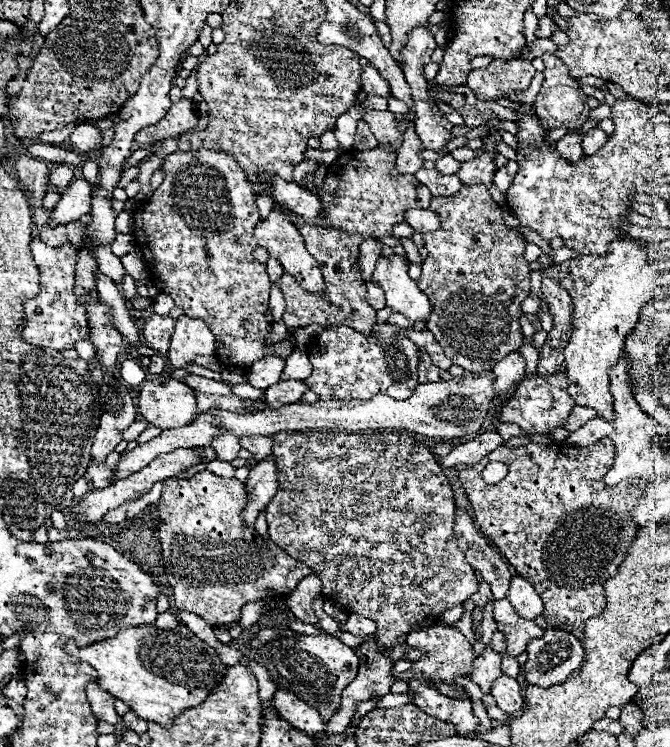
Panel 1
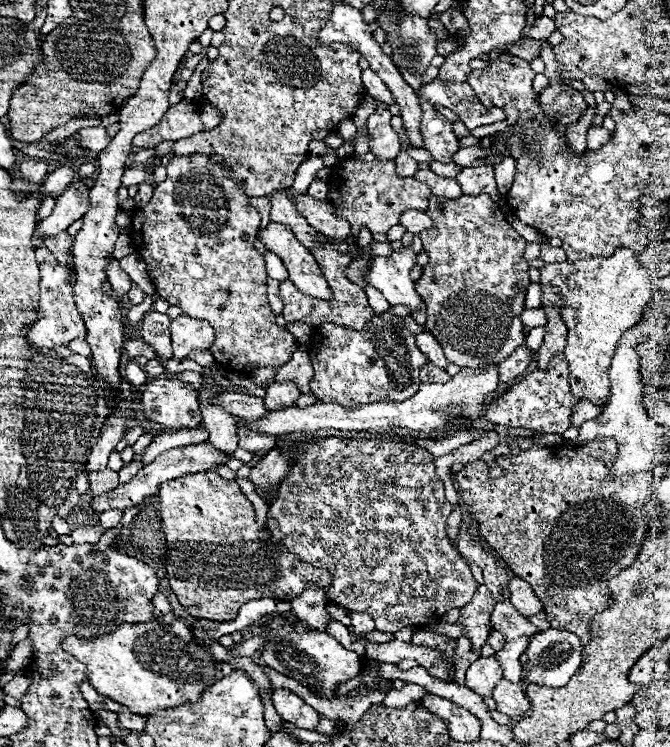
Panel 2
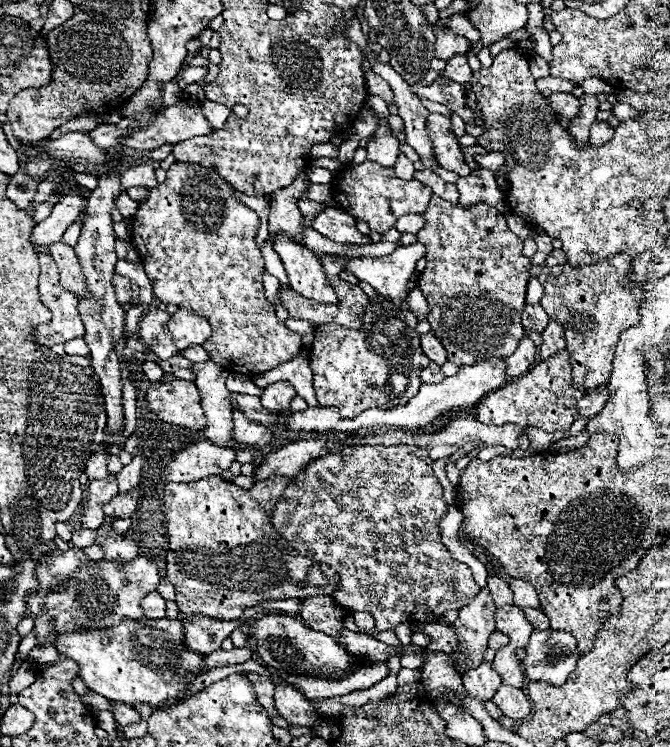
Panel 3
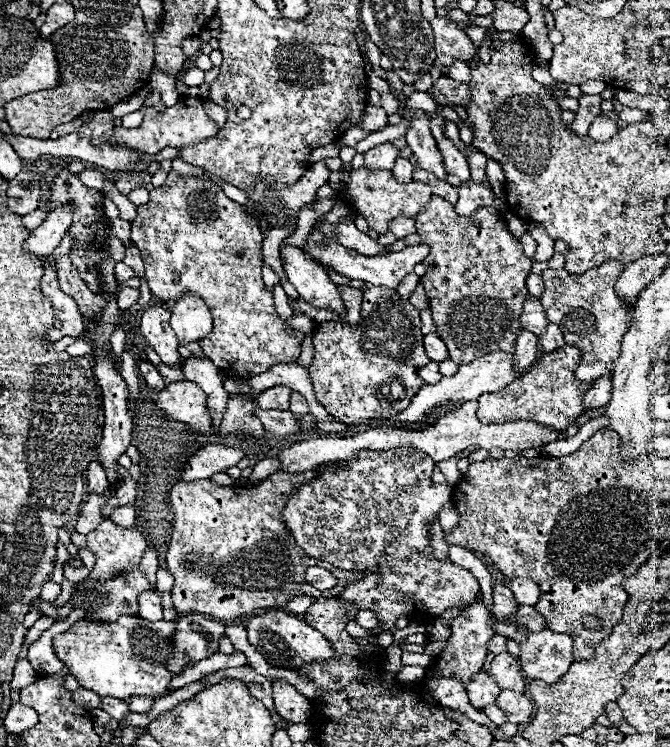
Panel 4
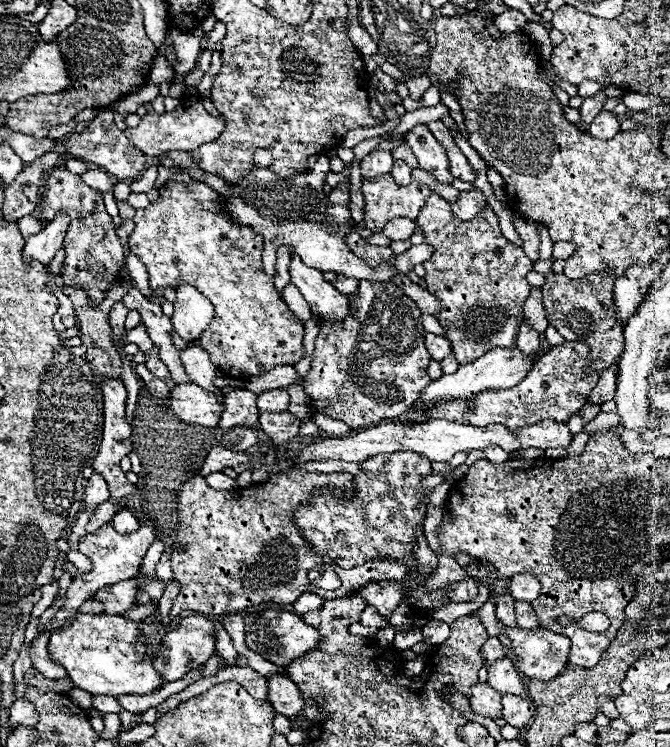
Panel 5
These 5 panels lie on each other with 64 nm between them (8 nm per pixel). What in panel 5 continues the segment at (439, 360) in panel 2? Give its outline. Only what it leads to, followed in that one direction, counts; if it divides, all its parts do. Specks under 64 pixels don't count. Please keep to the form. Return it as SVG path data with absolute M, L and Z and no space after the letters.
M426 334L426 350L432 354L432 358L440 358L444 360L450 352L452 352L452 346L446 338L442 336L436 336L436 334Z

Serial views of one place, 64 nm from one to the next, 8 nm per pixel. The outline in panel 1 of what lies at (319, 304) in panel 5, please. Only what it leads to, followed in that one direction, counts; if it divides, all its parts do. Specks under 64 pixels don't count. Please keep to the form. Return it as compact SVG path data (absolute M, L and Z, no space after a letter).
M272 210L270 216L262 222L256 224L254 228L254 238L258 240L258 246L264 246L270 256L278 258L280 264L284 266L284 270L296 278L296 282L310 294L322 294L326 290L326 284L324 284L324 278L320 274L320 268L318 268L318 262L308 254L306 246L304 246L304 238L300 236L300 232L296 230L296 226L292 226L290 222L284 220L284 216L278 212L278 210Z

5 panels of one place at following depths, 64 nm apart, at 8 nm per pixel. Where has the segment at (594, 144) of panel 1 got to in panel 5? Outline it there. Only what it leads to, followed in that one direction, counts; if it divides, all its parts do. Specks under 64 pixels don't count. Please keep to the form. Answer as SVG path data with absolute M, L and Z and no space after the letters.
M600 110L598 116L588 124L588 134L602 140L610 140L618 132L620 132L620 120L614 112L608 112L608 110Z

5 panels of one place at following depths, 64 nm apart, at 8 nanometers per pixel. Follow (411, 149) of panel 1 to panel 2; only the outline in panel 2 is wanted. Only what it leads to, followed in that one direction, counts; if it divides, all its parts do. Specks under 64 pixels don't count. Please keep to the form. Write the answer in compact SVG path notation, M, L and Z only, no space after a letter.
M400 134L400 138L402 138L402 150L400 150L400 154L396 156L396 174L398 176L402 176L402 178L410 178L412 174L416 174L416 170L418 170L418 162L416 160L412 160L410 156L408 156L408 148L410 148L410 142L408 142L408 138L404 136L404 134Z

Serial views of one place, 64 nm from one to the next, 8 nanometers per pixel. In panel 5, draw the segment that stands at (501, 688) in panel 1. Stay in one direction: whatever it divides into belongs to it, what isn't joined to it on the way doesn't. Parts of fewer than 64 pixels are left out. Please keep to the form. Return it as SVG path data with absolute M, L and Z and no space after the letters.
M510 694L502 696L502 706L504 706L504 710L502 710L504 720L518 730L524 728L530 722L530 718L534 716L534 710L532 710L534 704L530 700L522 700L518 696L510 696Z

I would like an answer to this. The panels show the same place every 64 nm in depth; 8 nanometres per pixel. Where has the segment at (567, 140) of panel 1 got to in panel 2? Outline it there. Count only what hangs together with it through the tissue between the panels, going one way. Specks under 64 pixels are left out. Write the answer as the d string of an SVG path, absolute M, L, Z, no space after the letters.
M588 106L586 112L580 116L580 122L574 122L574 124L570 124L566 128L566 138L568 138L570 150L582 152L582 148L588 148L586 146L586 136L588 136L588 130L592 126L594 114L596 114L596 108L594 106Z

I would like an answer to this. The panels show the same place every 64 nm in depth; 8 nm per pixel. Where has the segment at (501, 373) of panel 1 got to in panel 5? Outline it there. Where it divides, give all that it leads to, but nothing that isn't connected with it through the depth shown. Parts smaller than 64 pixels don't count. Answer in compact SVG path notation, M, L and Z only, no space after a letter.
M526 322L520 324L518 328L518 340L516 340L518 348L524 352L524 354L534 354L538 350L538 344L540 344L540 334L528 326Z

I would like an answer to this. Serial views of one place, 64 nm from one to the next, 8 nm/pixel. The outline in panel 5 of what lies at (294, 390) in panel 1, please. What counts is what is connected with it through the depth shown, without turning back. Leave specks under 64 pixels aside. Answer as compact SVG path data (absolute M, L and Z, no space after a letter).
M278 388L278 390L268 390L258 394L258 412L286 412L288 410L288 392Z

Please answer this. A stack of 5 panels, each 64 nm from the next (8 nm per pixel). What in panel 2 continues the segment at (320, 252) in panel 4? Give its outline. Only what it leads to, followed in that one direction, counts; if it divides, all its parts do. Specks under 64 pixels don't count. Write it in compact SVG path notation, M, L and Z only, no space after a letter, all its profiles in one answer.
M416 236L412 246L408 248L400 248L390 256L374 256L364 276L366 282L374 286L378 292L382 292L384 298L390 302L390 306L406 304L410 306L412 312L416 312L418 306L422 304L422 298L416 296L410 270L416 264L416 256L420 252L422 252L422 242Z

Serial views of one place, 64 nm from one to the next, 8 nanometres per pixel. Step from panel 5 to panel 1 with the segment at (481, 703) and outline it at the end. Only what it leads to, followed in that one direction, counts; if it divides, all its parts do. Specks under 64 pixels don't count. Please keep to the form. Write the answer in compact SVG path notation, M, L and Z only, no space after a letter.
M488 648L488 650L484 650L474 660L474 666L472 666L472 672L470 672L468 678L474 684L478 684L484 694L490 694L490 688L492 688L494 680L498 680L500 676L502 676L502 670L500 670L500 654L494 652L492 648Z

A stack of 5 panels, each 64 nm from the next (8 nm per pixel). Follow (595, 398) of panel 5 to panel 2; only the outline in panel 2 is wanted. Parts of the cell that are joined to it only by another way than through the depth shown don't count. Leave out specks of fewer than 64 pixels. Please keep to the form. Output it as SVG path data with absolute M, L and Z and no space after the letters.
M580 400L576 406L574 406L574 412L572 412L572 426L580 426L582 422L590 420L590 418L596 418L598 414L602 414L602 410L598 410L598 406L590 400Z

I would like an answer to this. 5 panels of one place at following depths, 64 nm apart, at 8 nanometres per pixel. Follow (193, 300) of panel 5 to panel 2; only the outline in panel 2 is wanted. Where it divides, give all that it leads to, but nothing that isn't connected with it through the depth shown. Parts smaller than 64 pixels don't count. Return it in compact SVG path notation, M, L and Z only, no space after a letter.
M180 314L170 322L172 332L172 348L174 358L186 358L192 350L208 350L210 342L214 342L214 330L206 320L190 318L188 314Z

